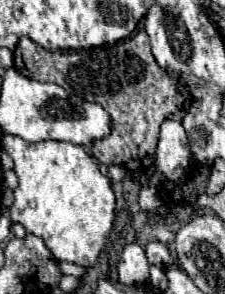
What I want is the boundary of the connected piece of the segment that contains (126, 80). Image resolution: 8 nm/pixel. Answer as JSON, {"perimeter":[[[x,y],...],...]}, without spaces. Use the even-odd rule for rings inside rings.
{"perimeter":[[[143,28],[131,38],[115,44],[79,52],[57,50],[51,54],[33,40],[23,38],[17,46],[17,54],[19,52],[21,66],[25,66],[27,76],[39,82],[59,84],[69,94],[101,104],[109,112],[111,134],[107,138],[93,140],[91,144],[91,154],[101,164],[119,164],[133,174],[141,174],[153,166],[161,122],[181,110],[187,100],[181,96],[177,82],[173,82],[173,78],[157,66],[149,48],[149,36]]]}

